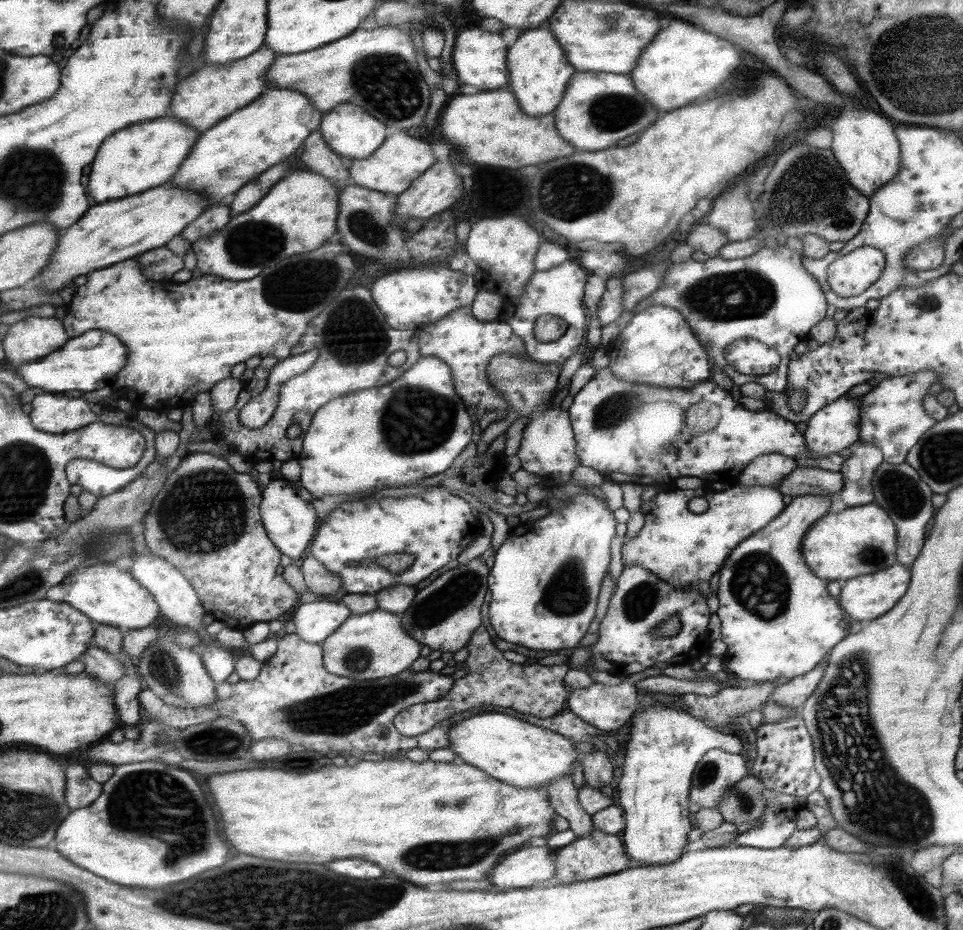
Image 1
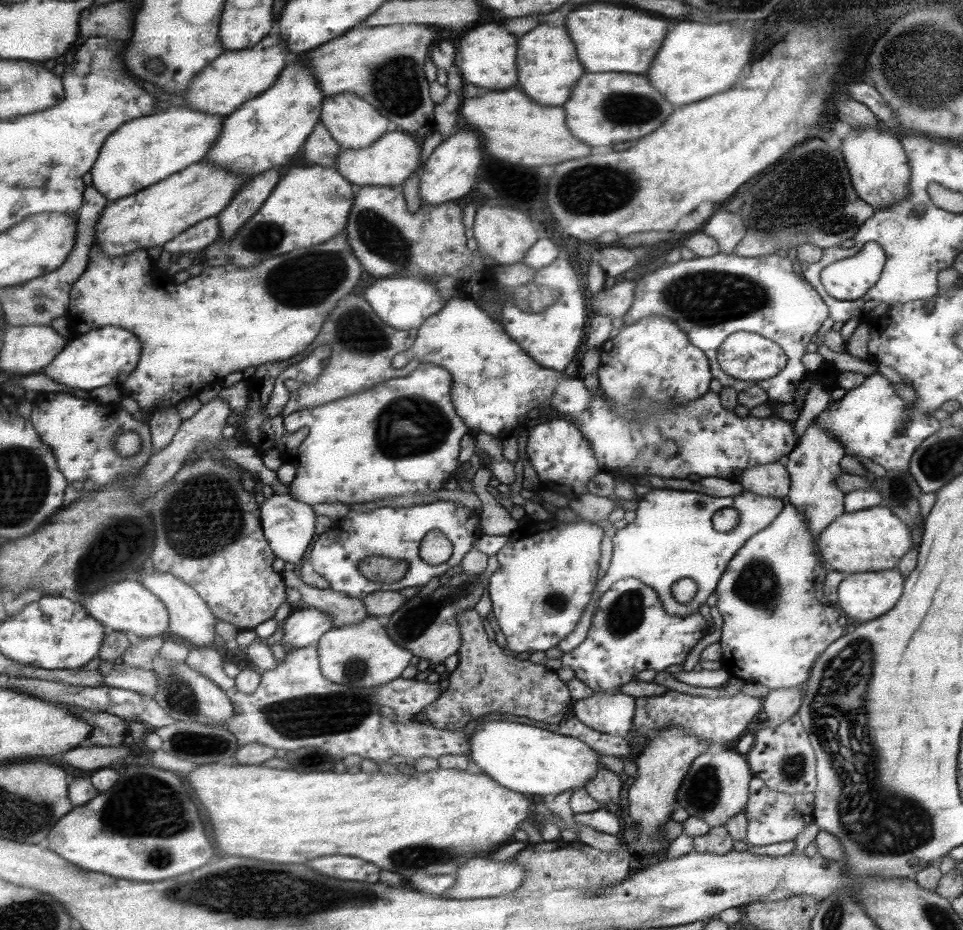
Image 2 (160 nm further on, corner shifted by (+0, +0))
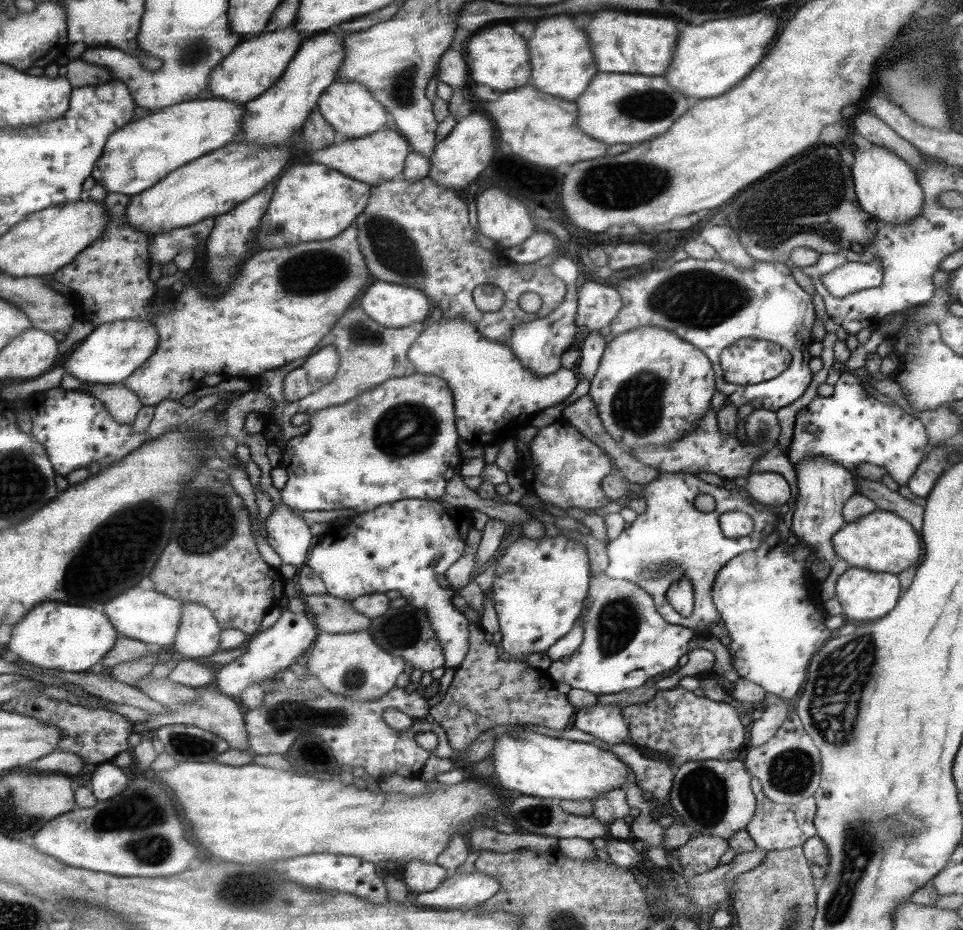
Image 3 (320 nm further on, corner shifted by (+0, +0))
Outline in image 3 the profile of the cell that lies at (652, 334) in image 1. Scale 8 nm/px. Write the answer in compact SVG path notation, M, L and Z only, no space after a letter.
M643 326L625 331L606 344L588 396L604 431L630 449L674 442L698 428L717 390L710 359L673 332Z

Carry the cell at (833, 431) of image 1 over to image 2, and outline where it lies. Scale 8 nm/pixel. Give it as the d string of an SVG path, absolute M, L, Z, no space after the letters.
M813 419L786 455L788 461L785 467L790 478L787 502L802 513L810 535L817 540L818 536L845 512L845 493L836 485L836 479L842 474L840 463L847 454L842 444L820 428Z

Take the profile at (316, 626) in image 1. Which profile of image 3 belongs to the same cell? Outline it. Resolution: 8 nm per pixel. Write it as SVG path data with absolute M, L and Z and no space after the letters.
M287 597L279 599L280 613L277 620L269 628L250 637L244 644L245 652L216 671L213 683L219 693L237 700L249 685L276 681L275 674L279 670L288 668L299 654L305 654L303 650L309 648L309 644L315 640L319 630L306 612L293 613L285 610L284 606L287 603Z

